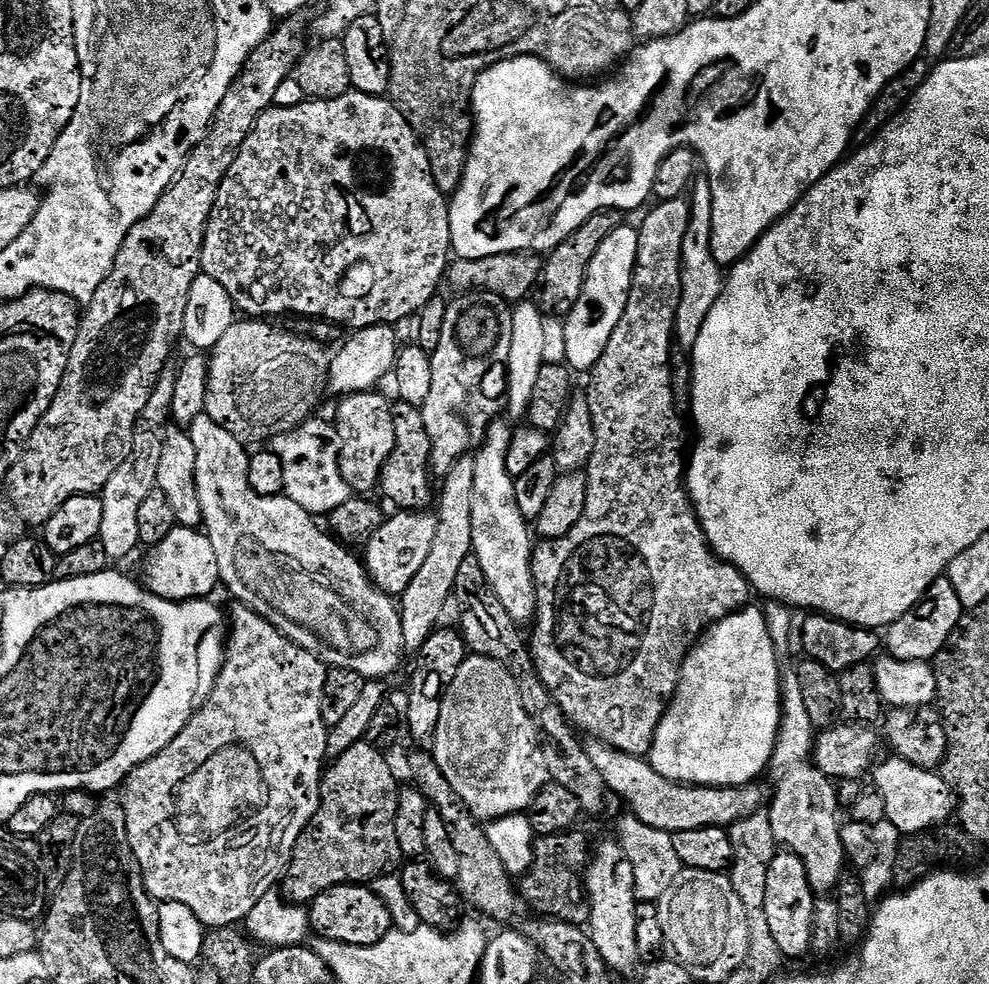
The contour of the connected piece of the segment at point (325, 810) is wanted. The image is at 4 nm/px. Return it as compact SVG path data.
M361 742L350 746L346 754L335 757L327 765L320 782L320 805L314 818L302 830L292 851L288 871L282 877L282 892L296 905L307 905L321 892L343 884L367 885L374 878L395 873L405 859L398 846L398 834L394 834L394 818L398 814L398 798L401 785L388 765L381 749Z

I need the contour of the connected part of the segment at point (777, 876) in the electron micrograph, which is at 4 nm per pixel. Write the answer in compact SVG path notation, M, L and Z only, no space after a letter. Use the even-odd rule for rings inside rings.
M787 850L777 851L774 862L770 862L770 874L766 874L766 922L784 957L809 955L816 899L802 858Z

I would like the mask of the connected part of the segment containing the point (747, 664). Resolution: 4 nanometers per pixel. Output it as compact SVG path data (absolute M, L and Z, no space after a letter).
M749 606L740 609L739 612L730 614L725 620L713 624L703 636L697 639L693 649L688 653L684 664L680 667L680 685L676 687L676 693L672 695L672 701L664 716L658 722L658 730L652 739L652 751L650 763L654 770L662 774L662 778L675 780L677 784L708 784L711 788L722 786L742 786L761 779L765 771L769 771L772 757L776 754L776 740L780 736L782 723L782 667L780 668L781 657L776 651L774 642L770 638L770 630L766 626L766 618L759 607Z

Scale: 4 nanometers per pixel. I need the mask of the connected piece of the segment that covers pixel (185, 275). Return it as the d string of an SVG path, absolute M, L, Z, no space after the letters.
M297 14L295 16L289 16L287 18L281 19L279 23L275 25L274 31L272 35L267 36L264 41L259 44L257 48L255 48L254 51L250 54L250 58L248 61L244 64L243 70L241 70L240 75L236 77L235 80L232 81L232 85L230 86L230 90L226 90L226 98L222 98L222 102L218 106L218 110L216 111L216 116L212 120L211 126L208 127L208 133L204 135L202 138L202 142L198 142L198 146L194 151L188 155L188 160L184 164L184 169L180 171L179 176L176 177L175 180L173 180L172 184L168 189L164 191L162 194L162 198L160 201L154 206L154 210L150 215L148 215L145 220L141 220L139 224L135 224L134 227L130 230L130 234L126 237L126 239L122 242L122 246L118 250L118 258L116 259L116 262L114 266L112 267L112 273L108 275L106 278L106 282L102 282L102 286L98 286L98 290L94 294L94 298L92 301L90 301L89 304L86 305L86 307L83 309L82 312L82 319L80 322L80 329L78 330L78 338L74 342L74 350L70 350L70 362L66 366L66 374L62 378L62 382L60 383L60 389L58 390L58 394L54 398L54 402L50 406L50 410L46 410L46 414L42 414L42 418L38 422L38 426L34 430L34 434L32 435L31 441L27 448L25 448L24 452L20 456L20 461L14 467L8 471L7 477L6 477L6 483L8 483L8 489L6 489L6 495L9 500L12 501L12 504L16 508L16 512L20 516L21 521L25 525L28 524L36 524L36 526L42 526L46 523L46 521L49 520L49 518L54 515L57 510L62 506L62 502L66 502L70 498L74 498L75 496L91 496L93 494L99 494L104 491L104 487L106 486L106 482L110 482L110 478L112 475L114 475L114 470L118 470L118 466L122 466L127 462L128 459L133 455L134 452L134 445L137 443L138 437L136 437L136 424L138 428L138 421L143 417L144 411L146 410L146 402L150 402L150 394L154 390L154 386L158 382L158 378L163 374L164 369L169 367L170 361L168 360L172 356L172 347L176 344L176 339L179 341L181 337L183 337L184 334L184 319L186 318L186 302L190 298L190 286L194 286L194 282L196 281L196 277L201 275L202 269L200 267L200 255L202 254L202 246L204 245L204 235L206 234L206 230L208 229L208 219L210 218L210 214L214 210L214 202L218 198L218 190L220 189L220 183L224 181L224 176L228 171L230 170L230 166L234 166L234 162L238 158L238 154L242 150L242 146L246 142L246 138L250 133L252 133L252 127L255 126L257 118L260 116L260 113L265 112L270 107L273 107L272 99L274 98L274 93L277 92L278 86L282 86L282 82L286 79L289 79L295 73L296 71L296 63L302 59L305 52L308 51L310 47L310 40L307 40L304 35L307 34L307 32L310 32L310 24L308 21L308 24L306 21L304 21L305 17L303 15Z

